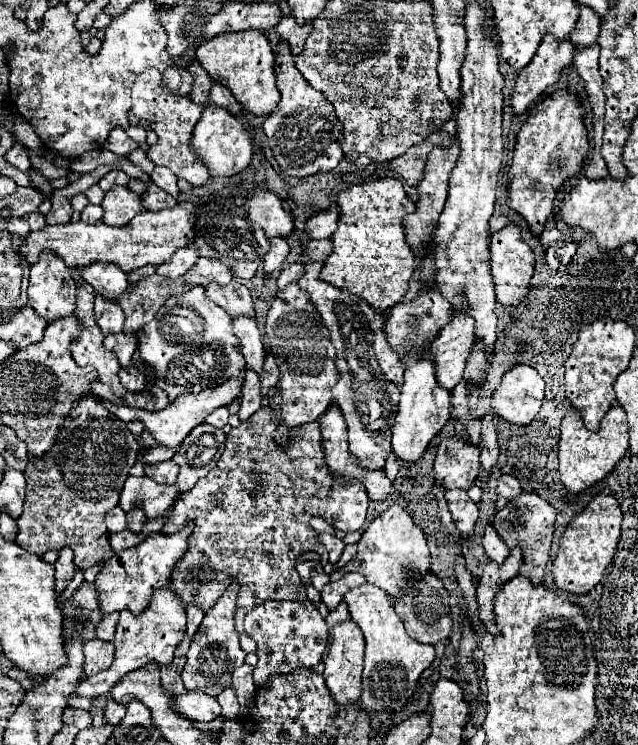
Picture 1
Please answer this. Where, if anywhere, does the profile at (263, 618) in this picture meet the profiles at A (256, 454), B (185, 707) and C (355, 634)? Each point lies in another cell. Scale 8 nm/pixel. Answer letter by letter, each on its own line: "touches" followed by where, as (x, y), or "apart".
A: touches (259, 604)
B: apart
C: touches (326, 638)

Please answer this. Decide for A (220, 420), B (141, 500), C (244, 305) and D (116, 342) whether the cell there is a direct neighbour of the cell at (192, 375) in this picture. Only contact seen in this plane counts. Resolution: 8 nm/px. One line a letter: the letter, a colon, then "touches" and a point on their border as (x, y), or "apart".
A: apart
B: apart
C: touches (217, 304)
D: touches (137, 345)

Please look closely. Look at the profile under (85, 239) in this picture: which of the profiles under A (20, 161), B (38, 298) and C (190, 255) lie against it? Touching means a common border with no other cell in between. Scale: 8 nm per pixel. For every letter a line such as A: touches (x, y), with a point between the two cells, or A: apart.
A: apart
B: touches (55, 254)
C: touches (172, 254)

